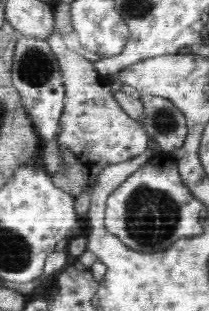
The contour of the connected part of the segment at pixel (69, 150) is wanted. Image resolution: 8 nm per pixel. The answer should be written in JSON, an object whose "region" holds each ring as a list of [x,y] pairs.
{"region":[[[54,30],[54,34],[47,40],[57,57],[65,87],[65,106],[60,116],[57,136],[65,170],[53,173],[52,181],[76,199],[83,192],[91,195],[97,176],[107,166],[126,162],[145,152],[150,138],[142,124],[120,107],[120,103],[111,93],[110,82],[101,78],[94,69],[93,62],[69,50],[60,36]]]}

